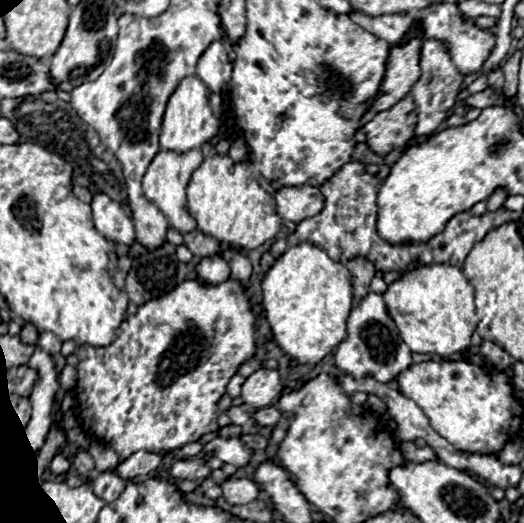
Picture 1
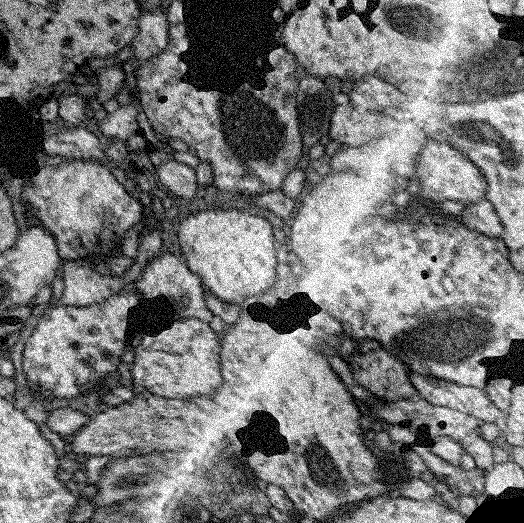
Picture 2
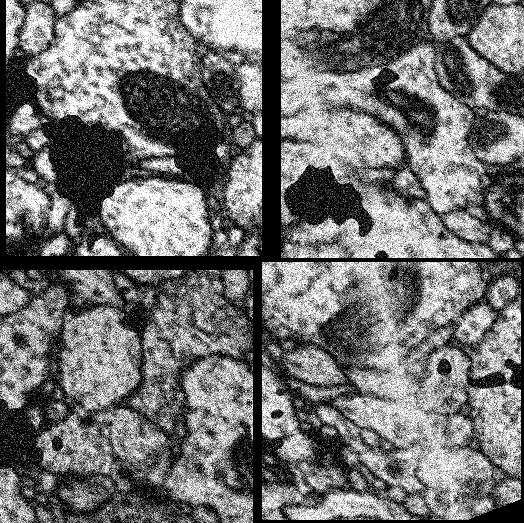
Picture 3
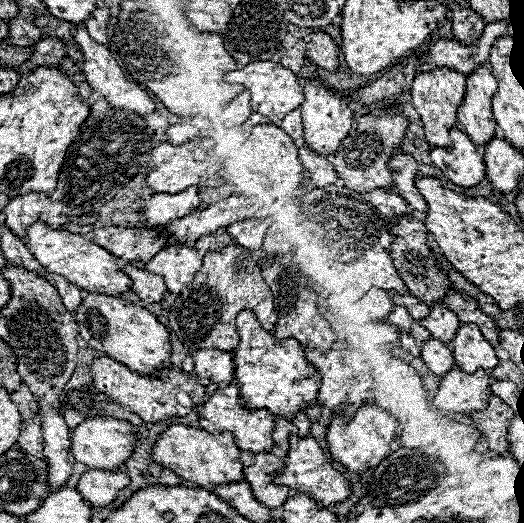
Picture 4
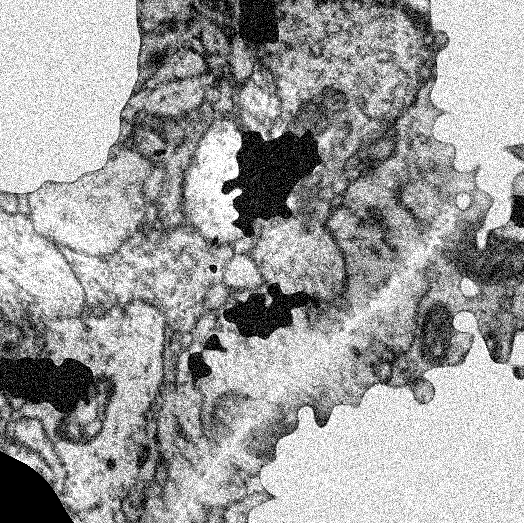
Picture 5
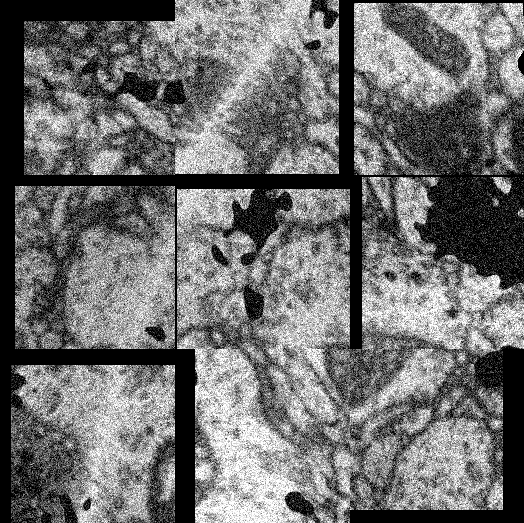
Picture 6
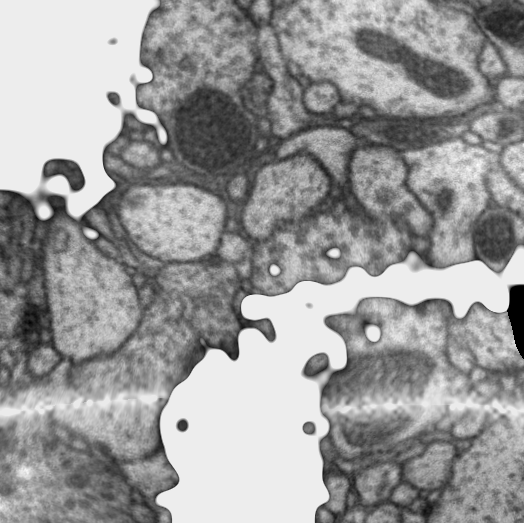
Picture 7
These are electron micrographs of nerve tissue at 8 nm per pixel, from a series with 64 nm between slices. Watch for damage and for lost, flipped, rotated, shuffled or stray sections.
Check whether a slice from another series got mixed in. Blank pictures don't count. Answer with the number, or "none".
4

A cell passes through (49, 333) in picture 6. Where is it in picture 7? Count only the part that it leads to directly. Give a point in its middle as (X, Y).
(42, 359)

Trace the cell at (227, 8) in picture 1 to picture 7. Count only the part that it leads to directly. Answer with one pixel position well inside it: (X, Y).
(463, 361)

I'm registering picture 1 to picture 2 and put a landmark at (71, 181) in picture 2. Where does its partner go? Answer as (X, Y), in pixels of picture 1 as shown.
(318, 472)

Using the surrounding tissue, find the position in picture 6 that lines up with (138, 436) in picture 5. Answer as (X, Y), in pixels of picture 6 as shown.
(277, 450)

